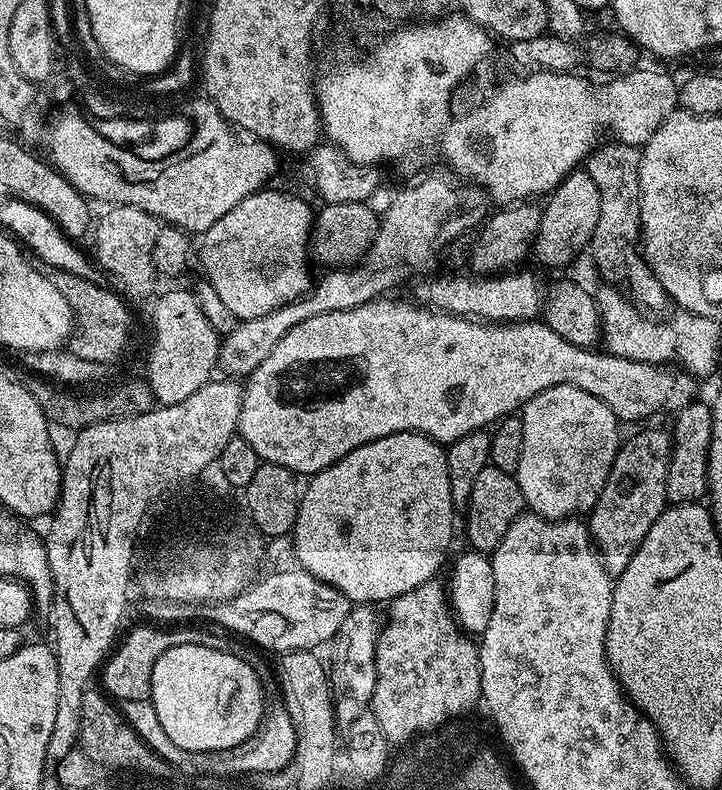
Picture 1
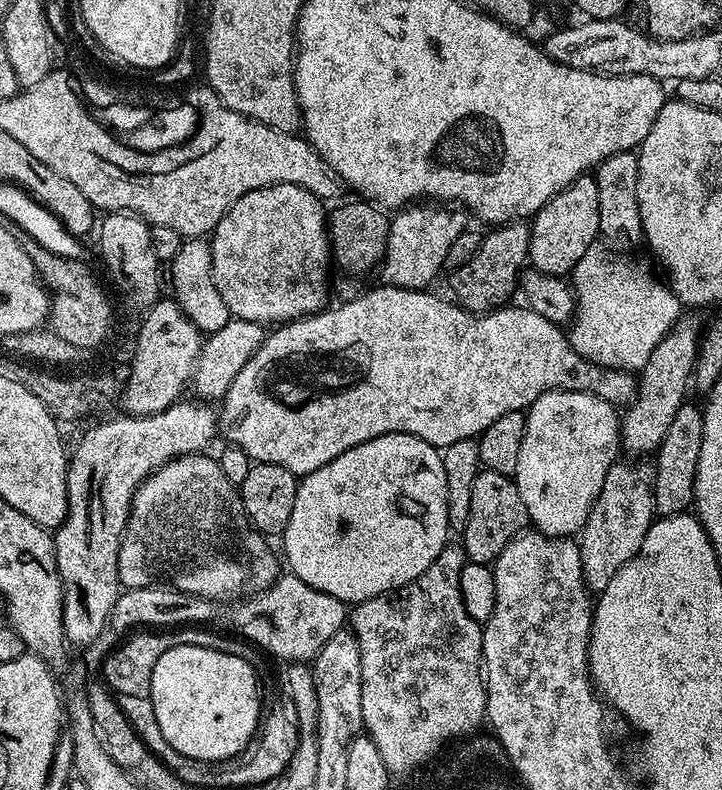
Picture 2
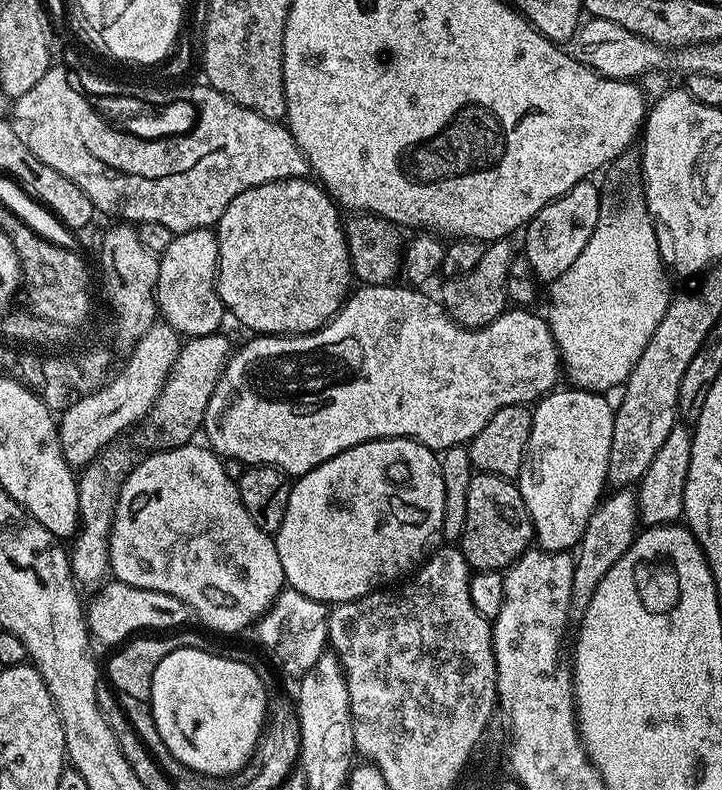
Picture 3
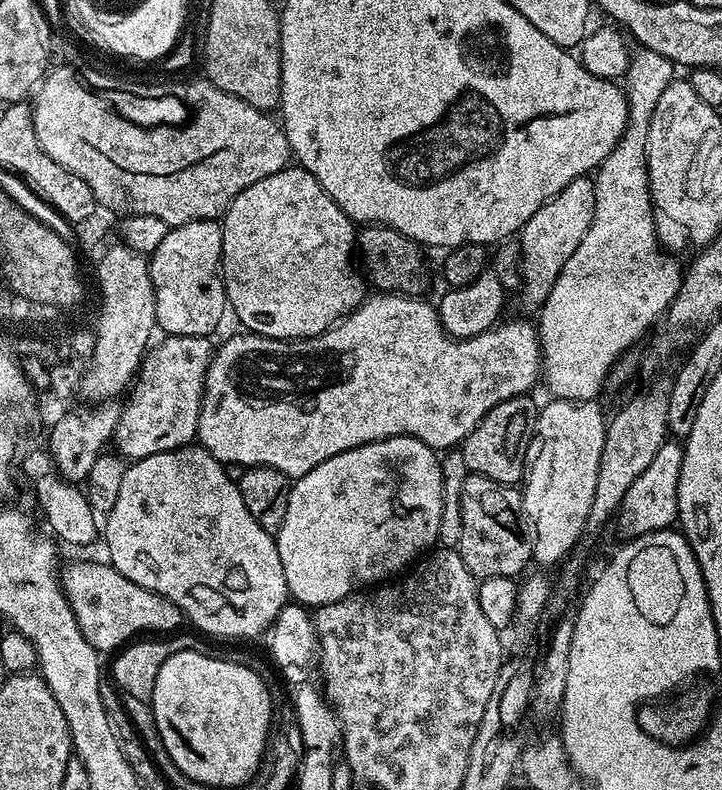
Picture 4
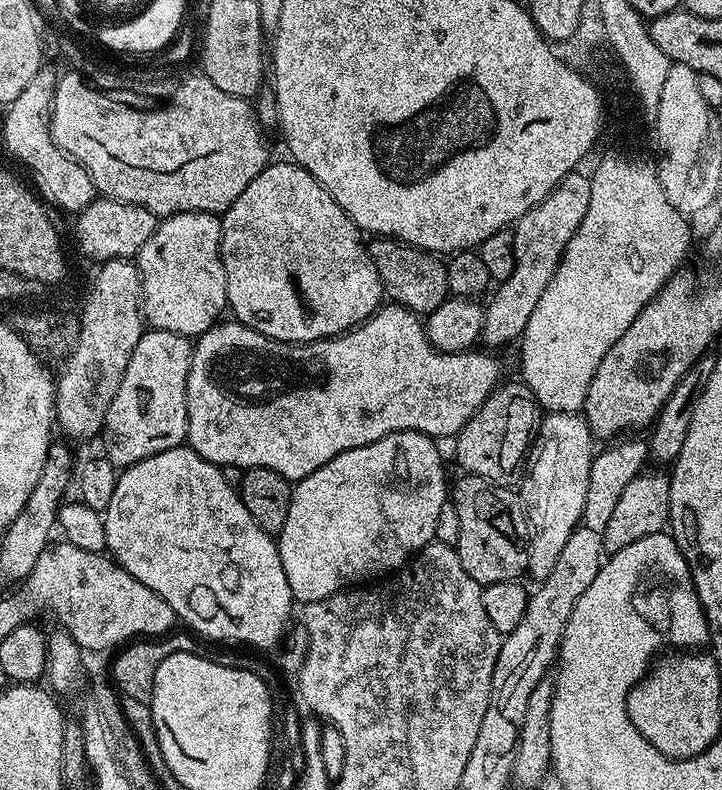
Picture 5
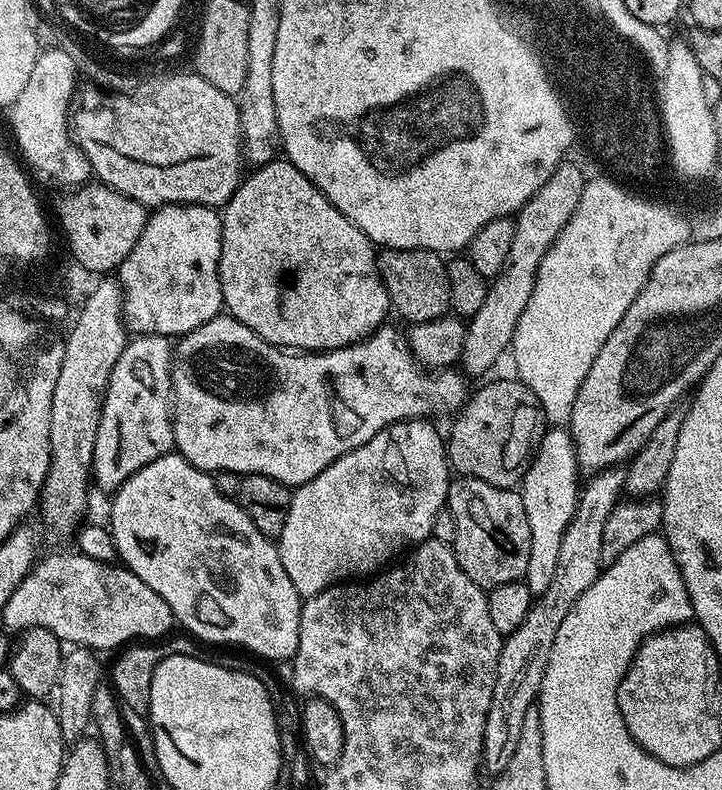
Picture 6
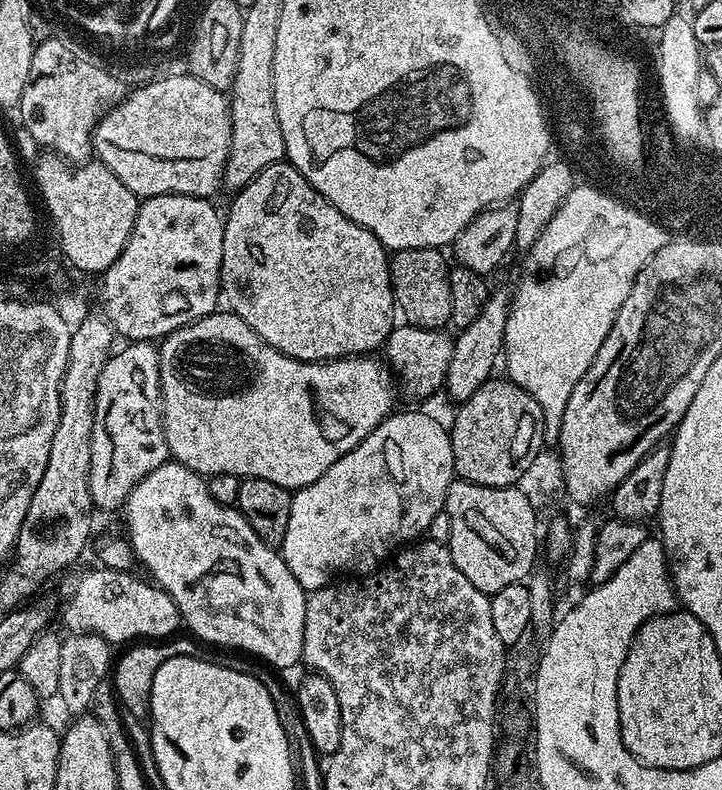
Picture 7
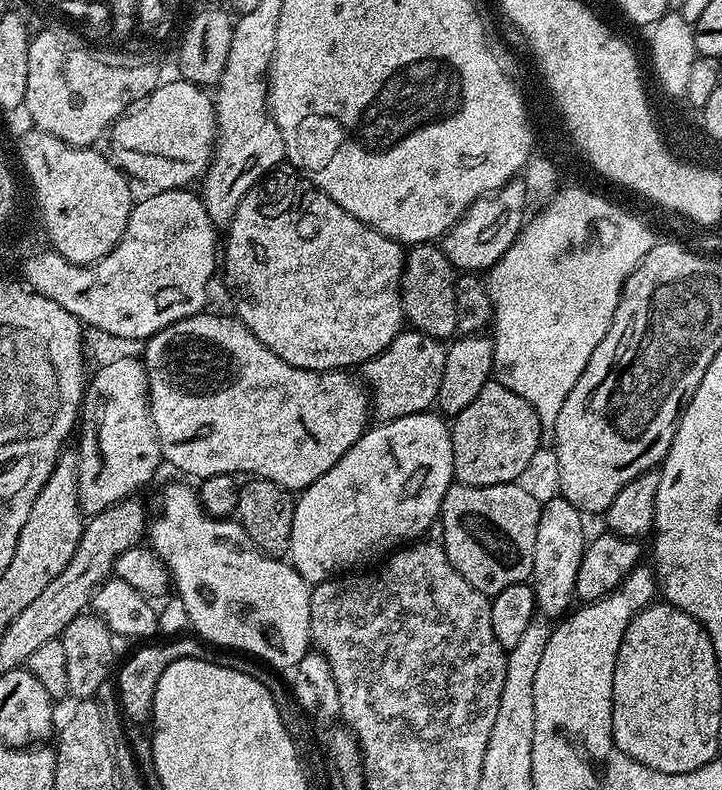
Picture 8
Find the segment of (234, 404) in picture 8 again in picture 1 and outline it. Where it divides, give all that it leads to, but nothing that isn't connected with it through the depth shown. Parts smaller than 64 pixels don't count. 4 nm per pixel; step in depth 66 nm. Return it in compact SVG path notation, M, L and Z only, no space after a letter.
M392 298L371 300L369 304L363 304L357 308L338 310L330 314L318 314L314 318L306 318L306 322L298 322L298 326L294 326L288 331L286 338L279 340L274 346L274 350L270 350L267 358L247 376L246 383L243 385L244 397L242 398L238 436L245 439L254 448L263 463L286 466L291 472L297 474L305 472L305 477L311 478L317 472L326 470L334 462L338 462L346 454L350 454L350 450L374 442L378 438L386 438L395 432L420 432L424 436L429 436L437 444L447 446L466 434L495 425L505 416L519 413L524 404L530 402L530 398L542 394L542 390L550 390L554 386L562 386L563 384L578 386L578 390L586 390L586 394L594 394L594 398L598 398L602 402L606 402L606 406L610 406L610 410L620 422L644 420L647 416L658 415L659 412L675 414L682 406L692 403L698 396L698 392L696 392L697 381L687 371L676 370L676 373L672 373L671 367L668 366L634 362L630 358L618 358L606 350L579 348L555 333L550 326L539 319L515 322L481 322L475 318L453 316L451 312L433 310L416 302L407 304L404 300L388 299Z

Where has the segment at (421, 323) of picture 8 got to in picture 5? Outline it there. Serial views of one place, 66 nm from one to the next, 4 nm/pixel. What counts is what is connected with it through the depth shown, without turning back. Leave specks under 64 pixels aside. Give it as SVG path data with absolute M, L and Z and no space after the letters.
M376 238L371 242L373 244L367 245L368 257L374 262L374 270L378 270L378 278L391 303L400 304L417 314L427 314L438 310L438 306L449 299L446 263L439 255L423 252L421 248L404 244L400 240Z

